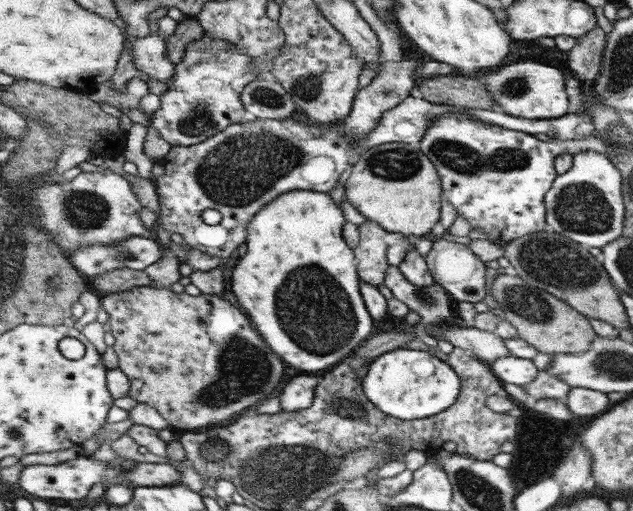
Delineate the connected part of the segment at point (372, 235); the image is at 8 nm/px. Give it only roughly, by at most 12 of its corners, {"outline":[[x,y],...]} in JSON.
{"outline":[[378,222],[360,224],[354,249],[363,281],[386,281],[387,234]]}

